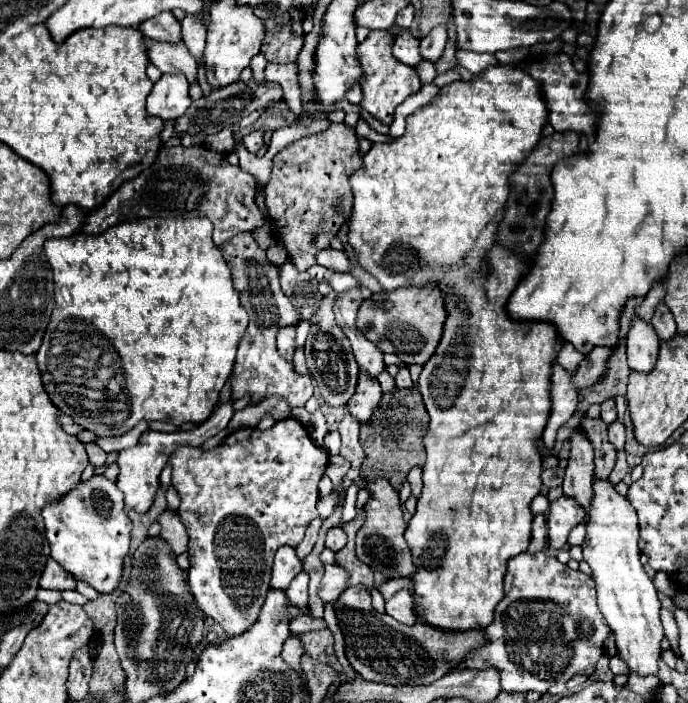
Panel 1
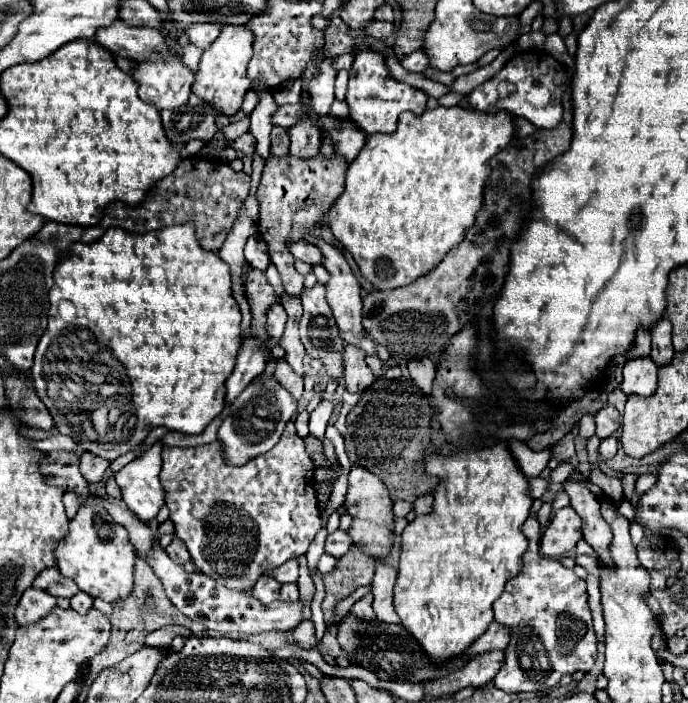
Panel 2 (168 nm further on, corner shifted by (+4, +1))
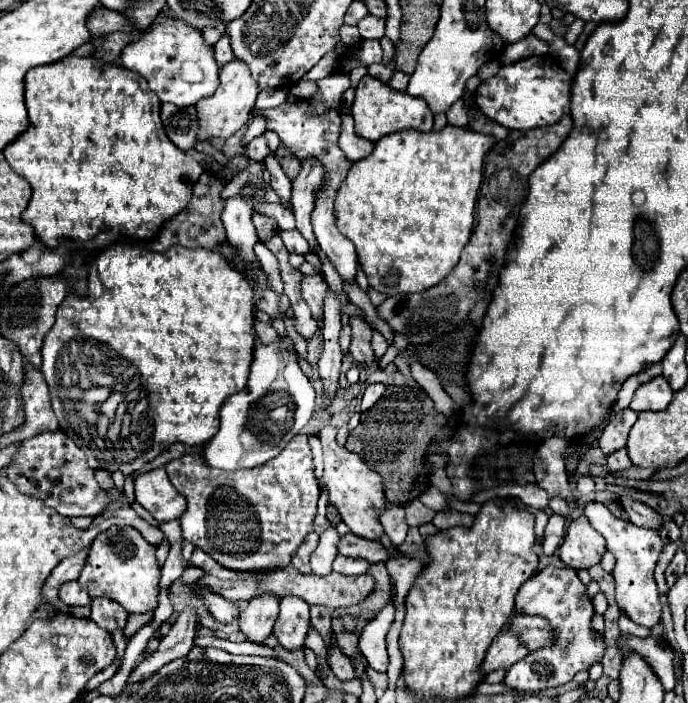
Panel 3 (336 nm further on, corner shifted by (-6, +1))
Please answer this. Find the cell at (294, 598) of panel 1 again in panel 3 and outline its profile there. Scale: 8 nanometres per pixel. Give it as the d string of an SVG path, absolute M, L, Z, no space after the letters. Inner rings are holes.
M283 597L279 605L279 617L273 625L273 633L281 647L285 649L301 649L307 633L311 631L309 605L299 601L299 597Z

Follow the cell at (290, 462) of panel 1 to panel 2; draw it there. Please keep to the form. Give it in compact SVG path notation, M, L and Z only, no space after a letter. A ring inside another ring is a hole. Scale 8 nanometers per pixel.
M293 421L287 423L279 443L267 451L267 455L255 457L245 465L229 465L223 457L221 441L199 447L165 447L161 455L161 485L165 489L165 505L171 511L169 519L175 525L175 535L185 541L195 569L213 577L229 591L251 593L257 577L267 569L283 565L291 557L303 555L321 529L313 483L315 465L305 451L303 439L295 433Z

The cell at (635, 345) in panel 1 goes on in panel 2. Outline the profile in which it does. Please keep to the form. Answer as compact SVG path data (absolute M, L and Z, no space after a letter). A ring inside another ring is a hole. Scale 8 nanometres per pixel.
M651 357L627 359L621 389L625 395L651 395L657 389L657 365Z

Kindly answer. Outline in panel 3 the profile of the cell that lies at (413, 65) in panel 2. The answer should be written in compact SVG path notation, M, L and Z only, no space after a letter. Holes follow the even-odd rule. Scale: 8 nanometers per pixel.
M395 71L387 85L389 85L391 89L395 89L395 91L405 91L405 89L407 89L407 81L409 81L409 75L403 75L403 73Z

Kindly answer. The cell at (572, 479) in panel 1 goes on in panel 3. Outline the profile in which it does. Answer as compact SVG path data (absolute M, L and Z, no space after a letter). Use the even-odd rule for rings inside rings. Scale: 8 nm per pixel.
M587 503L585 517L607 539L607 551L611 551L617 557L617 565L613 571L613 577L617 583L617 605L633 623L649 627L649 629L655 627L659 623L662 611L657 583L653 579L653 569L657 563L657 557L663 551L661 537L651 529L643 529L643 527L631 525L625 519L615 517L601 503Z

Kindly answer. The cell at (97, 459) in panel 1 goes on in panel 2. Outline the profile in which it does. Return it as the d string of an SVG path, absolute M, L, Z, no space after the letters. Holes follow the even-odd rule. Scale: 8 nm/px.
M83 453L81 455L81 473L89 483L97 483L105 477L109 467L109 461L103 457L97 457L93 453Z

